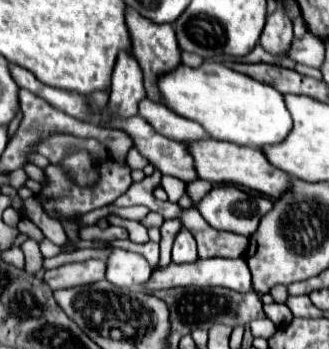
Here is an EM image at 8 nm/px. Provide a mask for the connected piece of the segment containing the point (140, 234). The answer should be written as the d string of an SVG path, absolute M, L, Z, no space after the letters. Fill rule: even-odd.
M116 215L107 217L109 225L121 226L127 229L132 242L143 244L149 241L147 229L139 221L127 220Z

